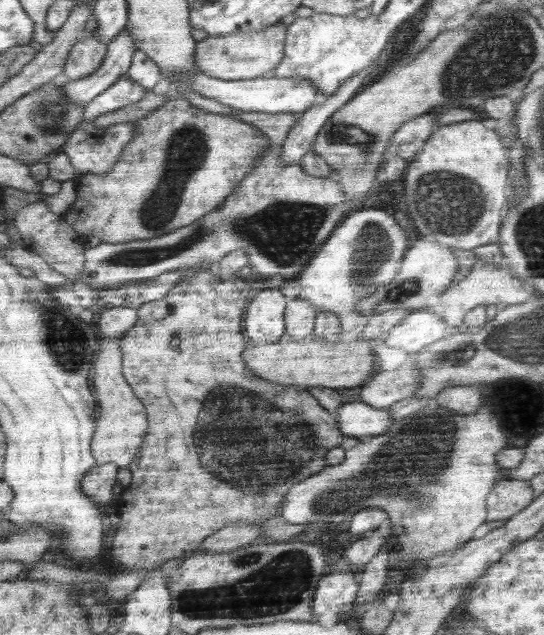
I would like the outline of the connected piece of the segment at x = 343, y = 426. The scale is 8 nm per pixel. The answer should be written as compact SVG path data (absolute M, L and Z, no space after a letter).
M359 400L354 402L347 402L341 404L336 412L336 418L338 419L339 430L343 431L344 437L362 438L373 437L381 435L383 432L387 432L390 426L395 420L390 419L387 410L374 409L371 405L363 403Z

